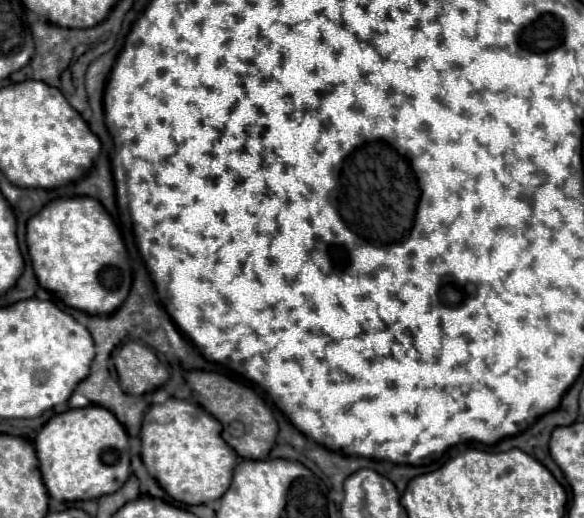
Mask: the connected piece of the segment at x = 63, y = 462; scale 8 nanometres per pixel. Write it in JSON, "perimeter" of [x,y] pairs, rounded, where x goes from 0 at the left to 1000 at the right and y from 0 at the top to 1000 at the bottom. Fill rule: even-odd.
{"perimeter":[[[173,782],[118,790],[87,805],[60,844],[60,871],[74,932],[101,967],[170,963],[197,952],[224,917],[217,836],[200,805]]]}

